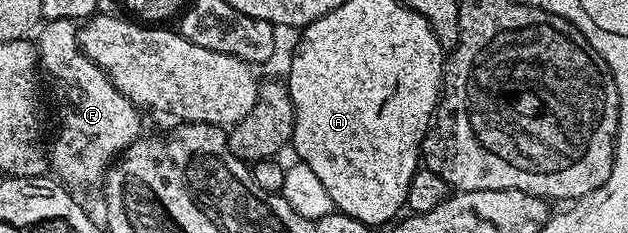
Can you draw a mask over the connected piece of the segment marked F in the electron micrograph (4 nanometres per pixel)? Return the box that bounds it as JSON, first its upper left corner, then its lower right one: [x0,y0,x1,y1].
[38,20,140,188]

